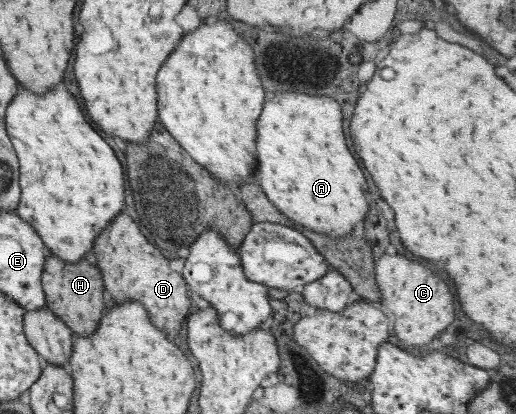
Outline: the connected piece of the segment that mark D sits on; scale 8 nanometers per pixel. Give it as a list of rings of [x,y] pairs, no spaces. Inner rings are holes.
[[[128,215],[116,217],[116,221],[98,237],[91,259],[103,277],[104,289],[110,293],[114,305],[137,301],[150,315],[152,325],[168,335],[176,335],[182,321],[190,313],[192,302],[189,288],[181,272],[177,272],[161,252],[159,246],[150,244],[138,225]]]

